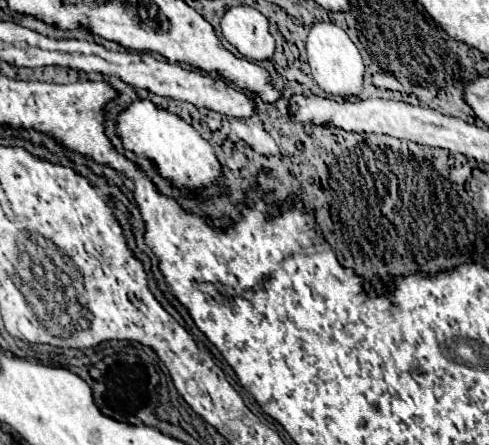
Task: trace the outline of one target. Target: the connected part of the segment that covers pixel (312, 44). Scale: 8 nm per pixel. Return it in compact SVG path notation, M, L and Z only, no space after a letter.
M316 22L310 28L306 48L308 48L308 64L314 80L320 84L320 88L324 92L338 94L338 96L360 94L362 76L364 76L362 56L360 56L356 44L352 44L348 34L340 26L332 24L332 22Z

